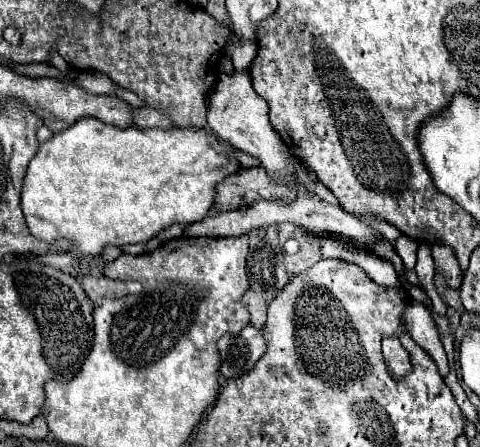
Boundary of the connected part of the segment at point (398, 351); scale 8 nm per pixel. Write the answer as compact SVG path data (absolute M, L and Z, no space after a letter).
M386 337L382 341L382 353L384 353L386 365L394 377L402 377L412 369L410 359L408 359L408 351L402 347L398 337Z

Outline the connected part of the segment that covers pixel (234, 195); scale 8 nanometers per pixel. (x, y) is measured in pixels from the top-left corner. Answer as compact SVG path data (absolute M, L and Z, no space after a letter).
M262 167L242 169L238 173L228 175L222 183L216 185L216 199L210 215L250 207L256 201L270 201L270 199L284 199L292 201L294 193L286 187L278 187L272 183L268 173Z

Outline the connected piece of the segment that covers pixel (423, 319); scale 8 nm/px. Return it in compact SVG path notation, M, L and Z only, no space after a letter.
M410 303L406 305L403 312L404 325L410 337L418 347L422 347L438 365L438 371L442 377L448 375L448 361L446 361L446 351L440 343L436 325L432 321L432 313L424 303Z

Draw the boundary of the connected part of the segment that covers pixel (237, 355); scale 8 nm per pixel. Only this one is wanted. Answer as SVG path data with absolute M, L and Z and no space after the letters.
M252 325L240 333L228 333L220 339L220 375L234 379L248 373L256 361L266 353L266 341L260 329Z

